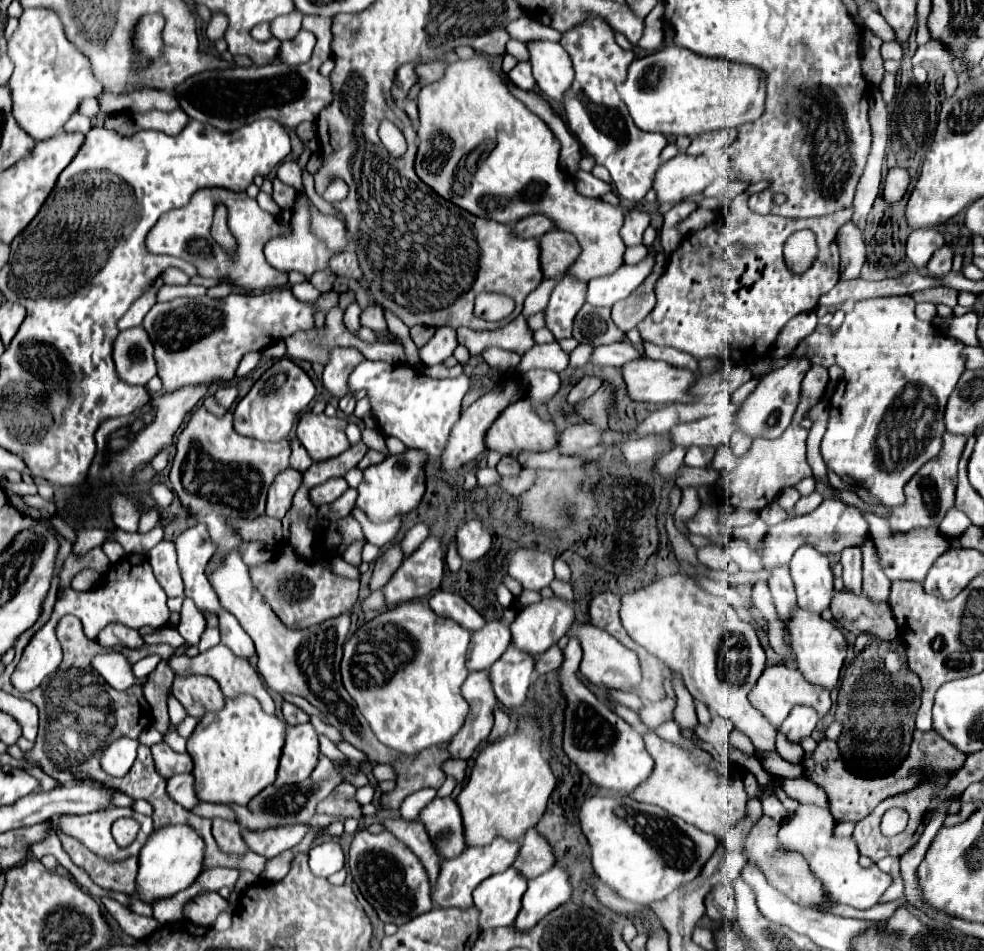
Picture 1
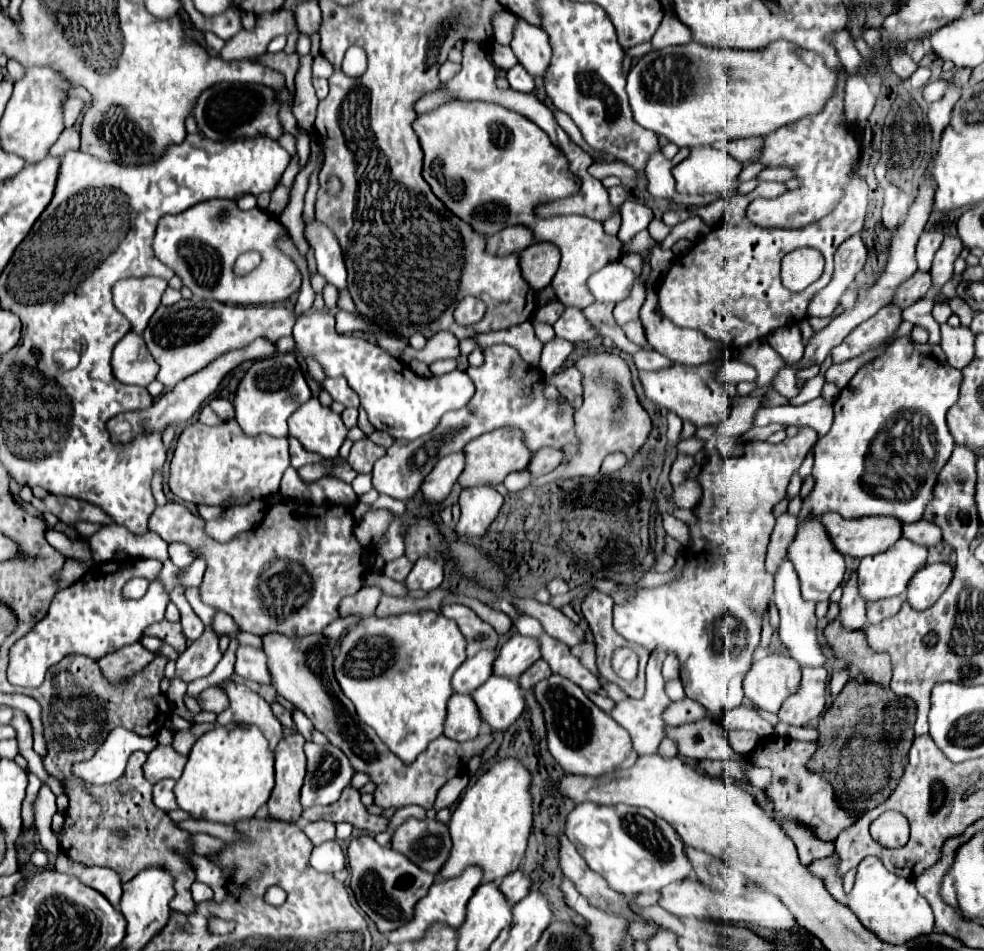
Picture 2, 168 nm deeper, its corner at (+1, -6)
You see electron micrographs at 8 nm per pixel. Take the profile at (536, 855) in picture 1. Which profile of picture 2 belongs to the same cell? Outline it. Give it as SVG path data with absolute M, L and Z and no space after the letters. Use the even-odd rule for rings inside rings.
M518 868L516 872L504 876L504 880L500 882L500 890L506 894L506 898L512 904L522 900L530 892L530 888L532 888L532 882L528 880L528 874L522 868Z

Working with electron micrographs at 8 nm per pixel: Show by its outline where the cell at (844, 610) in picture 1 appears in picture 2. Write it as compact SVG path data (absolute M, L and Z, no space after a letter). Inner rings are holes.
M836 618L826 626L824 636L828 644L834 648L836 656L850 666L852 678L864 678L882 686L890 684L892 674L890 656L882 652L872 652L872 648L868 648L868 642L864 638L864 630L848 632L840 624L840 618Z

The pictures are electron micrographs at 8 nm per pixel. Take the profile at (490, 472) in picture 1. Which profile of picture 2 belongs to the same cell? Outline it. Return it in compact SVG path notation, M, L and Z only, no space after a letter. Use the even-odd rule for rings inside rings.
M464 488L460 494L460 508L462 516L456 524L456 534L464 540L480 538L486 534L490 522L496 518L504 498L496 490L480 490L478 488Z

